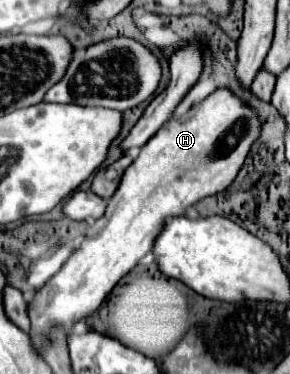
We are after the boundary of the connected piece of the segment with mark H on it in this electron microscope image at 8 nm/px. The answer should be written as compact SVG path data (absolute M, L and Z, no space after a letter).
M227 87L215 89L211 95L207 95L201 103L193 105L179 119L167 121L141 147L139 157L125 171L119 189L111 197L105 215L89 225L81 247L67 259L61 271L33 295L33 301L29 303L29 317L31 317L29 335L33 345L41 349L41 345L47 343L47 337L53 327L63 327L67 333L71 333L77 323L83 323L89 313L97 311L107 293L117 285L117 281L123 275L127 275L145 253L153 249L153 241L157 239L157 233L161 233L161 225L165 225L169 217L181 217L187 207L227 189L233 183L259 133L261 121L257 111Z

